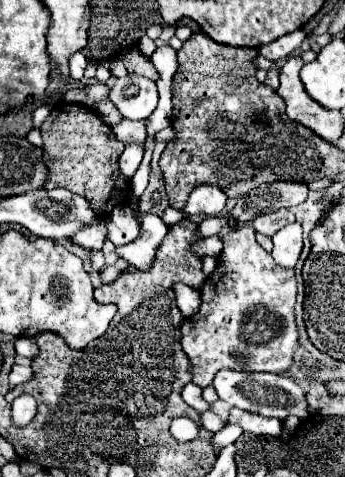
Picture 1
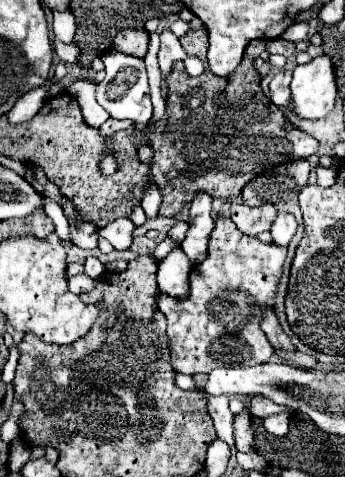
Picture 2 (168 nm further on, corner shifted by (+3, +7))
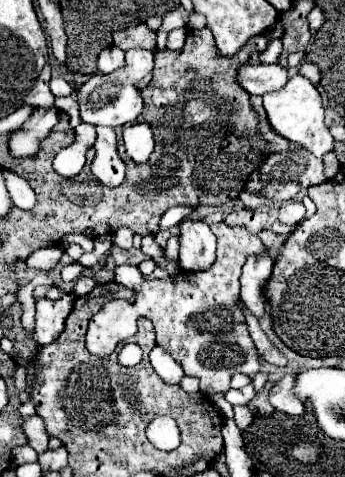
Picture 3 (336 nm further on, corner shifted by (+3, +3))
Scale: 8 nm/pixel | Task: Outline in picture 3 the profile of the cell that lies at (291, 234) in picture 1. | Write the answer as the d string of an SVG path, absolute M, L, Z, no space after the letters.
M284 201L280 207L280 221L288 225L298 225L304 219L304 205L298 201Z

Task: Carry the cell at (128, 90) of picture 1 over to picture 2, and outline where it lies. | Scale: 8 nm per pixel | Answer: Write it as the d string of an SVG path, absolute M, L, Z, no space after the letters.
M108 51L102 55L104 65L106 65L106 77L98 83L96 99L98 103L110 113L114 119L132 119L138 123L138 129L142 131L144 125L148 125L152 117L152 103L150 103L150 93L148 93L148 77L144 69L144 61L136 57L128 57L118 51Z

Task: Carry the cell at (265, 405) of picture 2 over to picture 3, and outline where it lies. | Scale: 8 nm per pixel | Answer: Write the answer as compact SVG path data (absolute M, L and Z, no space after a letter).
M296 369L296 371L284 375L284 379L280 379L272 387L270 403L276 411L282 411L286 415L304 415L304 401L294 395L294 383L300 373L302 373L302 369Z

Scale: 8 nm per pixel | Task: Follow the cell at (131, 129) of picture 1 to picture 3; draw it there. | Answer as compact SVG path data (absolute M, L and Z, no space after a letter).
M96 127L96 157L92 161L94 177L106 187L118 187L124 181L124 161L116 153L116 133L112 127Z

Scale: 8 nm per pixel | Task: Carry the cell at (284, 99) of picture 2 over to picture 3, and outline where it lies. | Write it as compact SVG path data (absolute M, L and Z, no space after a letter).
M246 63L246 65L240 65L236 73L236 81L242 85L242 89L248 95L264 95L268 91L280 91L288 81L288 71L278 63L274 65Z

